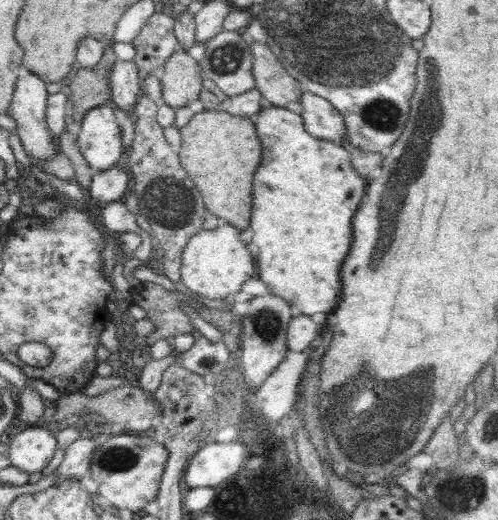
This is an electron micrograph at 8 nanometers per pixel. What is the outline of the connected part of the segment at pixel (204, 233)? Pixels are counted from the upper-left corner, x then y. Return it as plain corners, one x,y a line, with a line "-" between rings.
221,222
215,229
203,229
197,235
193,235
187,242
182,253
180,265
180,281
192,293
198,293
209,299
226,300
231,294
235,294
257,269
246,243
239,239
239,232
232,224

